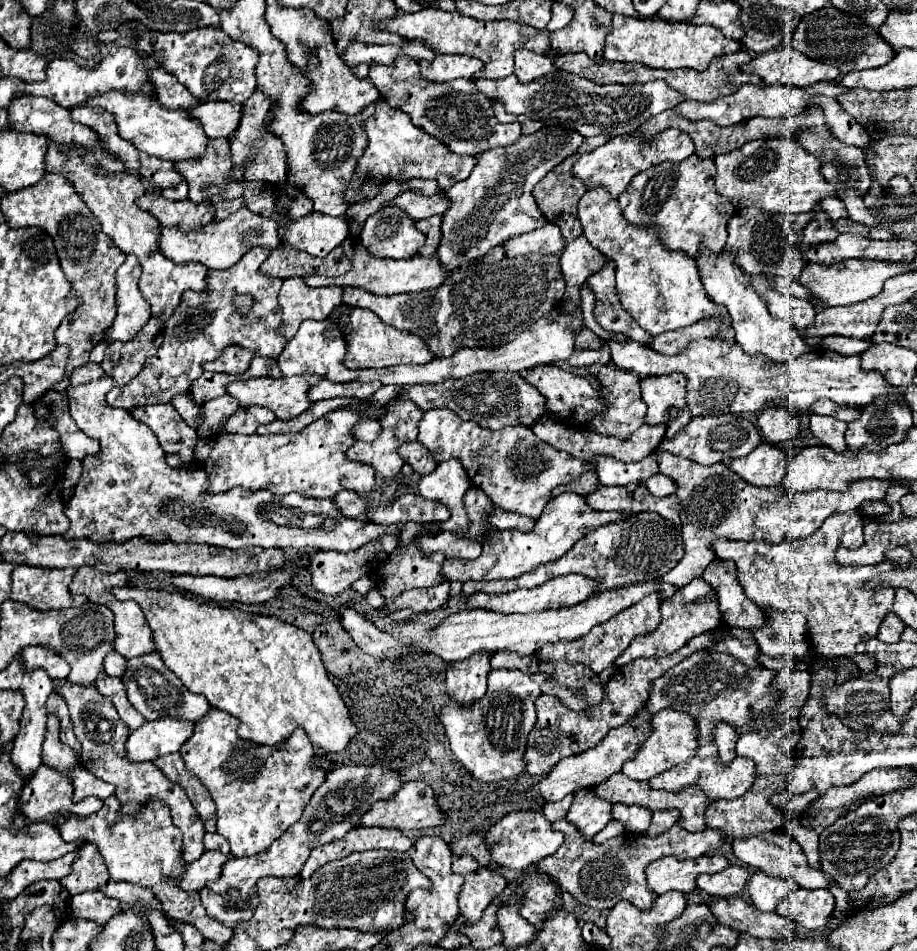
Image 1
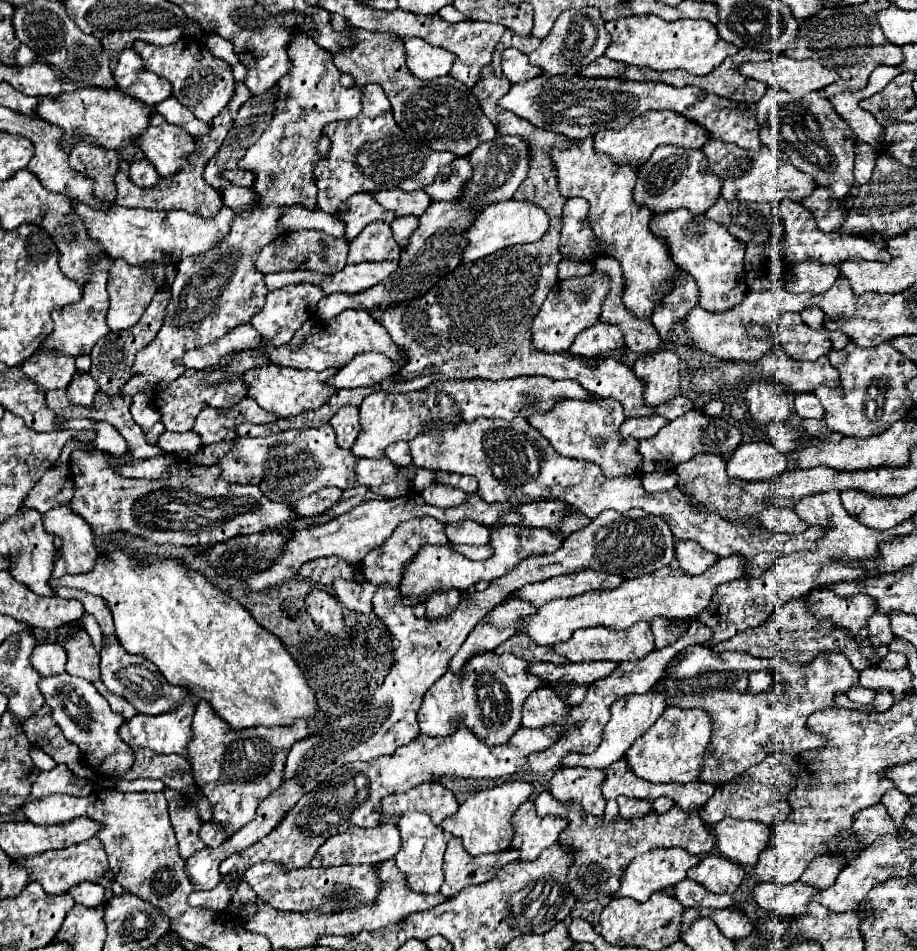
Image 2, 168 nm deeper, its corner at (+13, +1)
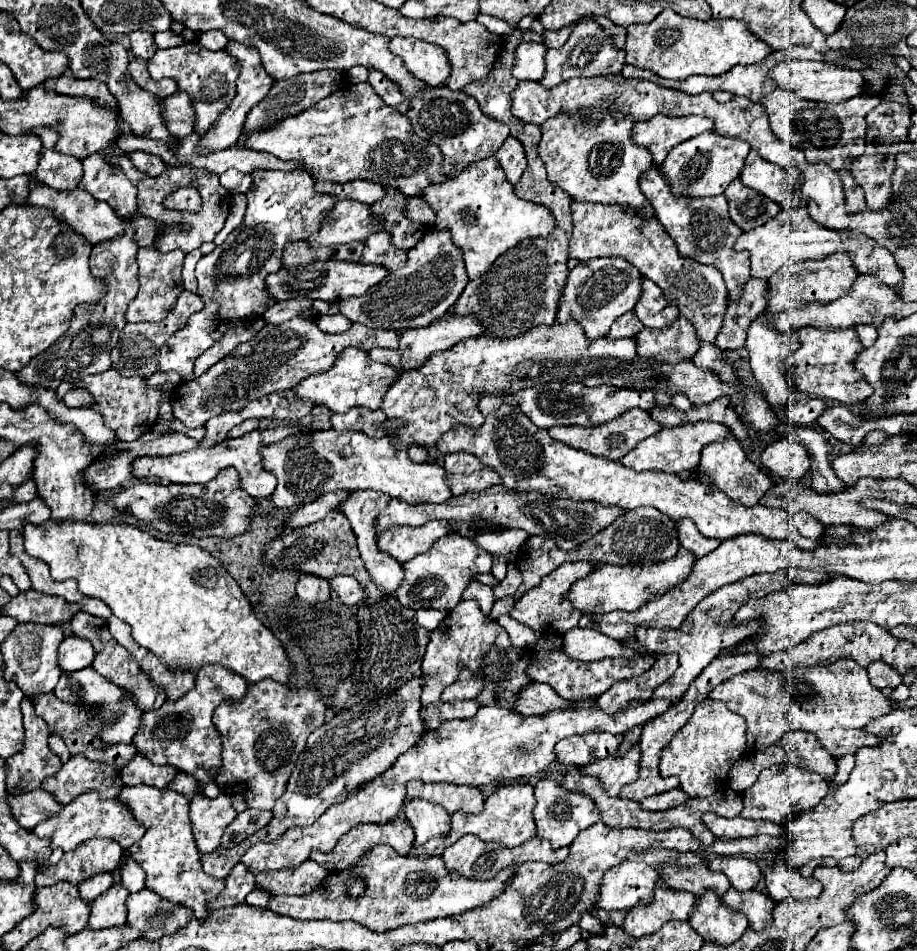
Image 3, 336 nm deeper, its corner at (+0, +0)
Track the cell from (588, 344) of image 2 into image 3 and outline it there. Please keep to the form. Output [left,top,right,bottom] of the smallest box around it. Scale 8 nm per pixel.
[610,312,642,338]

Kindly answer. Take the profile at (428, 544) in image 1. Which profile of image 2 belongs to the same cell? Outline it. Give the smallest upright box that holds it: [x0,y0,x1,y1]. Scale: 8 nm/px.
[447,543,493,559]

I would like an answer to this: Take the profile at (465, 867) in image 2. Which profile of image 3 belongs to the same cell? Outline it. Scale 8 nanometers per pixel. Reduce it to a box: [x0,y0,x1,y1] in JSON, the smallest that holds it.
[442,834,570,880]

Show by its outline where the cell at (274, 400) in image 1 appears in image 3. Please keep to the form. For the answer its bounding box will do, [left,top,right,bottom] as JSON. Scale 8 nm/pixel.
[294,348,400,414]

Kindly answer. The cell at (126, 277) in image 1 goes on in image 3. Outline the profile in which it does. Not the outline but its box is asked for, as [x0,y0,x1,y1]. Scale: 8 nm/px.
[126,248,184,322]

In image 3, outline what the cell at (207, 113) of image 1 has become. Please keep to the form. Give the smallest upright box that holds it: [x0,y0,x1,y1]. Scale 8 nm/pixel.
[160,92,194,138]

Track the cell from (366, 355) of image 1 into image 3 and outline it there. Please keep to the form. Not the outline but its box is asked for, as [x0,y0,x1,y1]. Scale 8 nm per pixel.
[170,316,398,428]

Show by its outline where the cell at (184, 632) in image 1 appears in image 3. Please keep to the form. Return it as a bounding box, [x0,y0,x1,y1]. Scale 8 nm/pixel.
[22,520,292,684]

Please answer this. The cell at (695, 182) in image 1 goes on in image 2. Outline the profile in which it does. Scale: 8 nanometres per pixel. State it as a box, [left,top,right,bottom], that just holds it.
[633,147,721,215]

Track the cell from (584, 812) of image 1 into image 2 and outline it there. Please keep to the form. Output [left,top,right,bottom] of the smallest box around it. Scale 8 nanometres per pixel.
[551,767,605,817]

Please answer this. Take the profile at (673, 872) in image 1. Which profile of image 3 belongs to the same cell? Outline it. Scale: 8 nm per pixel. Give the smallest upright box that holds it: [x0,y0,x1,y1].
[596,848,706,910]

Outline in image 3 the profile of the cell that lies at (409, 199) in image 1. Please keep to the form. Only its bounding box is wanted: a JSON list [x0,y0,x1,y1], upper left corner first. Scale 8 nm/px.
[306,200,382,248]

